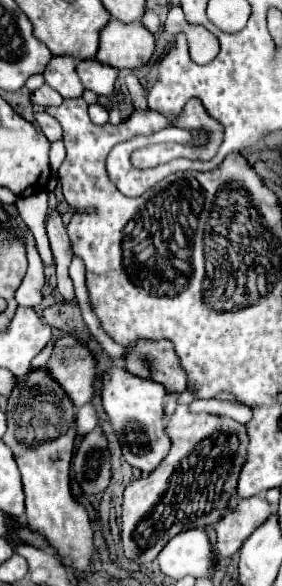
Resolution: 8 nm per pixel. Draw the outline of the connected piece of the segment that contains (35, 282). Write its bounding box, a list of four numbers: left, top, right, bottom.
[16,231,46,307]

